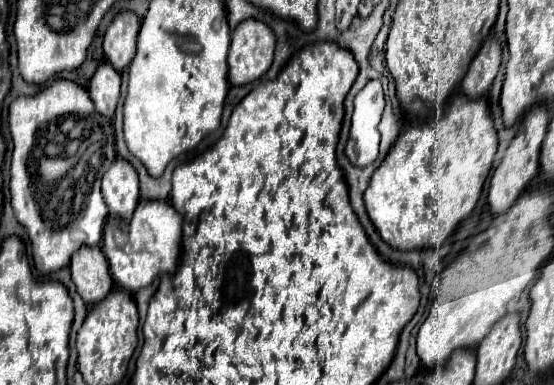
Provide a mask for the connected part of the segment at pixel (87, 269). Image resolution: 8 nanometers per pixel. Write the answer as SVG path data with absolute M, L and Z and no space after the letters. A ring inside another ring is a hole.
M81 246L71 258L71 276L87 306L101 302L113 288L107 258L101 246Z

